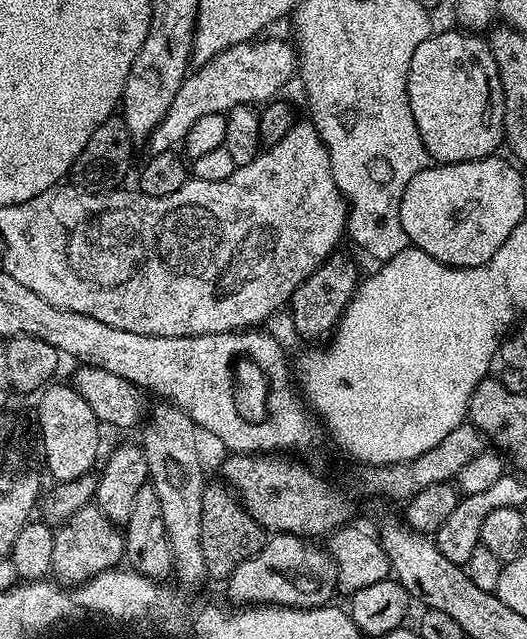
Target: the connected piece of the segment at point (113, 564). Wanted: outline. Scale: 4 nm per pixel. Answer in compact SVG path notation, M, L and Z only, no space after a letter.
M96 504L79 508L66 522L54 529L55 548L51 551L51 574L66 588L89 582L104 570L112 570L122 565L125 556L125 536L122 527L111 521Z

